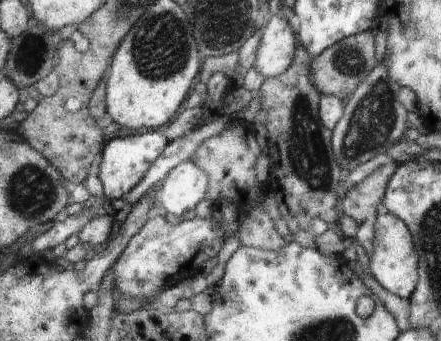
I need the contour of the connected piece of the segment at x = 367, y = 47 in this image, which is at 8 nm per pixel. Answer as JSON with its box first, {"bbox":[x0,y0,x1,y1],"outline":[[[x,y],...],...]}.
{"bbox":[309,30,377,100],"outline":[[[369,30],[360,35],[345,37],[326,48],[317,58],[312,59],[309,66],[320,94],[333,95],[343,100],[364,82],[377,63],[373,34]]]}

